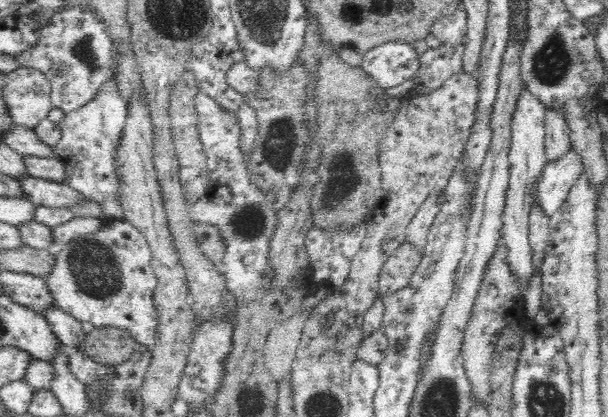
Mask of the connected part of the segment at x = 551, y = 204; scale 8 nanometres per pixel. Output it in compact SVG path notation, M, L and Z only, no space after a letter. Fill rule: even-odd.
M572 146L559 159L546 163L535 197L543 214L550 217L560 210L582 172L582 157Z

